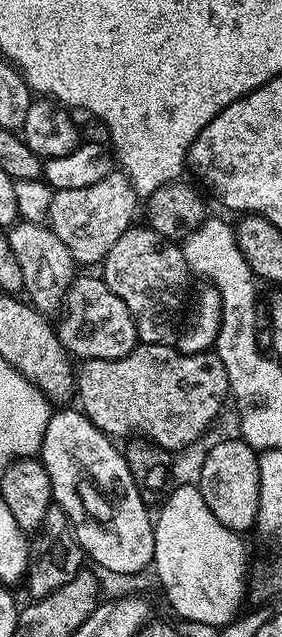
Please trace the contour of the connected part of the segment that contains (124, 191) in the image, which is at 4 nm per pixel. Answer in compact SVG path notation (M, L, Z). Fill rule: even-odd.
M114 169L106 177L102 177L102 181L94 181L94 185L86 185L86 189L56 191L50 201L46 223L58 237L58 241L62 241L66 249L70 249L73 260L77 264L100 265L103 264L104 256L110 253L110 249L114 249L114 241L118 241L118 237L122 237L122 233L126 233L126 229L133 226L135 219L132 218L136 215L136 202L138 202L138 196L128 176L123 171Z

